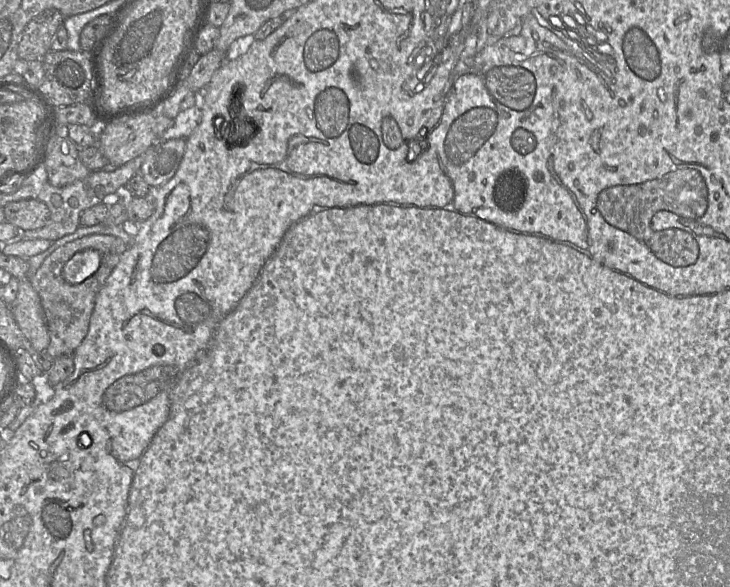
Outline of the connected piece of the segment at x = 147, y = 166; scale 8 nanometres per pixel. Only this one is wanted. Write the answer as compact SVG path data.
M183 138L159 139L144 153L139 173L153 188L162 186L175 175L185 149L186 140Z

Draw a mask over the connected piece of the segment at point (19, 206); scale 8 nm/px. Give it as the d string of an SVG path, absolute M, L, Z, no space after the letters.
M38 199L9 202L4 214L7 222L24 231L43 228L51 218L47 205Z

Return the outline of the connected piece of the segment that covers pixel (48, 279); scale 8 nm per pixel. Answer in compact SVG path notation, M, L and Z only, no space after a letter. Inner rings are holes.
M91 234L68 242L54 250L29 277L29 281L38 293L44 310L49 333L49 345L46 352L54 359L64 355L73 355L88 333L90 318L95 306L95 299L118 264L128 245L120 238L107 234ZM85 249L95 249L100 253L98 270L80 284L72 285L63 278L65 263L76 253Z

